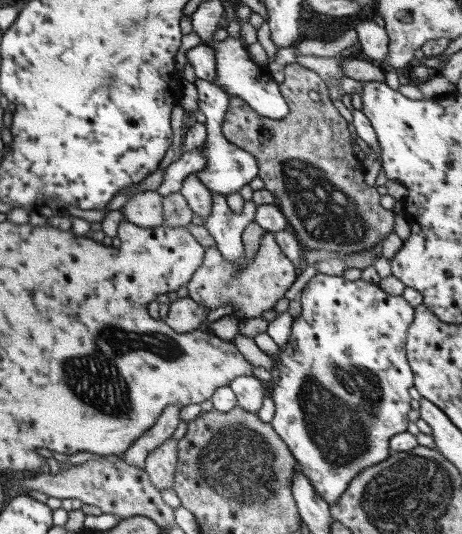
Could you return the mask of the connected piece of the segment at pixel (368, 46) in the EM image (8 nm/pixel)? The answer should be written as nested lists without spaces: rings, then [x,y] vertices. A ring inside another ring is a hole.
[[[357,20],[355,28],[359,44],[363,54],[367,54],[375,64],[381,64],[381,60],[387,54],[387,30],[377,26],[373,20]]]

